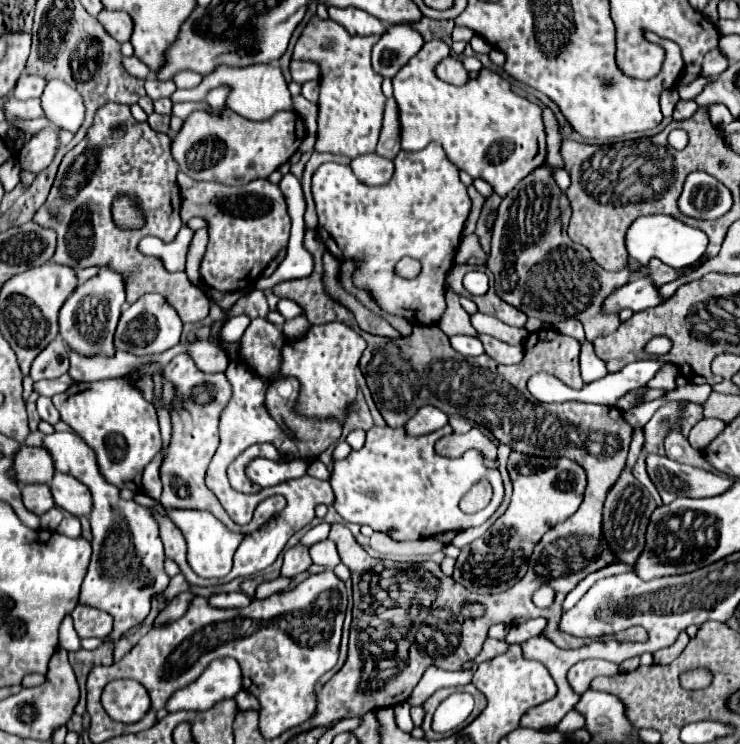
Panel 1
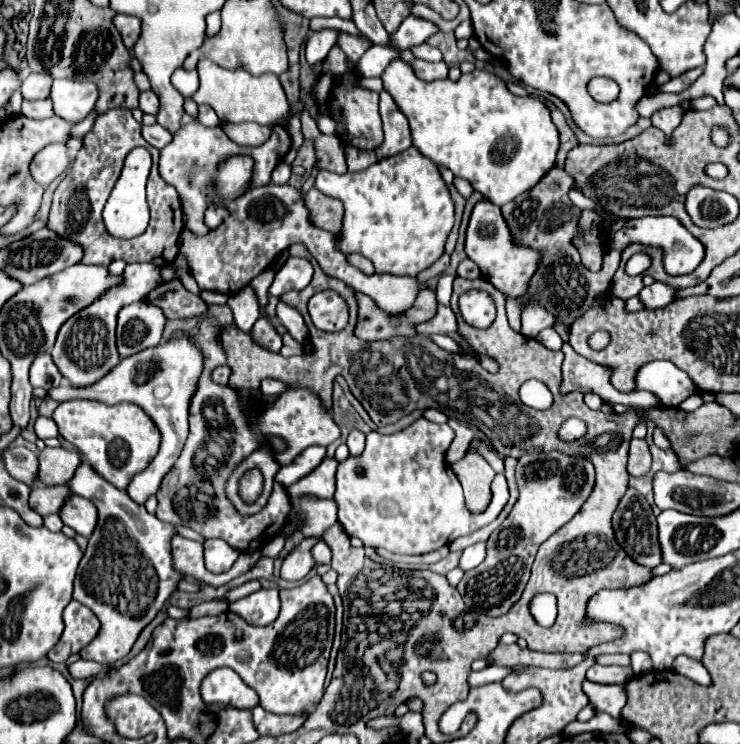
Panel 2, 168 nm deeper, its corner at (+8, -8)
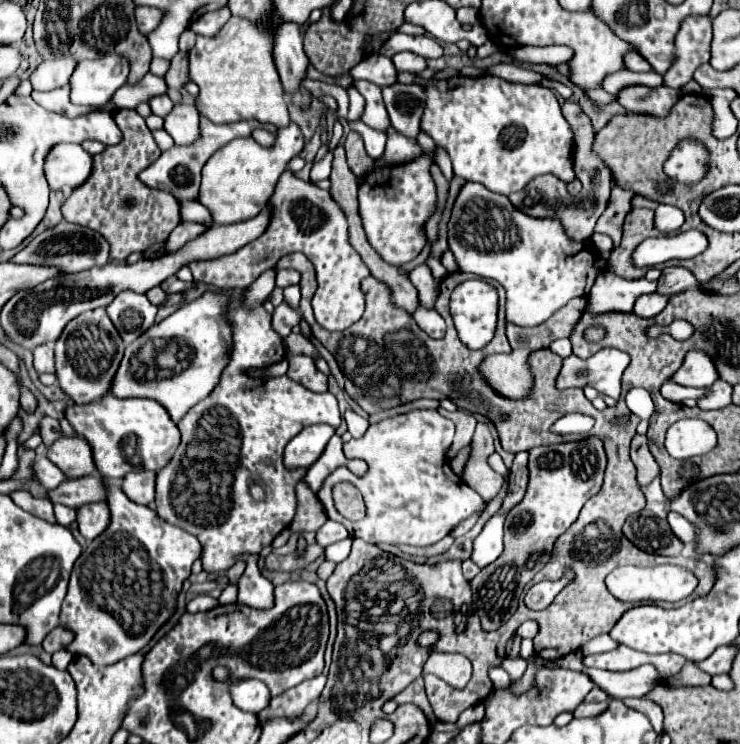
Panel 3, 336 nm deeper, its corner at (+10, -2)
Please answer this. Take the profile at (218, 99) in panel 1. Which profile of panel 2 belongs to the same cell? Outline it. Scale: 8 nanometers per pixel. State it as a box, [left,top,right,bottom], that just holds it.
[196,105,220,127]

